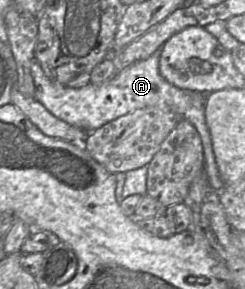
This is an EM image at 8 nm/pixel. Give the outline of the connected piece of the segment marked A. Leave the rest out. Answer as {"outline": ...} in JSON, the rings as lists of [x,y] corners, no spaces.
{"outline":[[[160,50],[145,60],[131,64],[119,71],[112,79],[101,83],[72,88],[51,82],[36,63],[34,99],[40,102],[56,118],[90,133],[120,116],[137,109],[156,107],[174,111],[189,120],[197,129],[203,146],[203,171],[210,186],[216,191],[224,187],[213,153],[212,141],[205,120],[205,100],[203,93],[177,88],[166,81],[159,72]]]}

